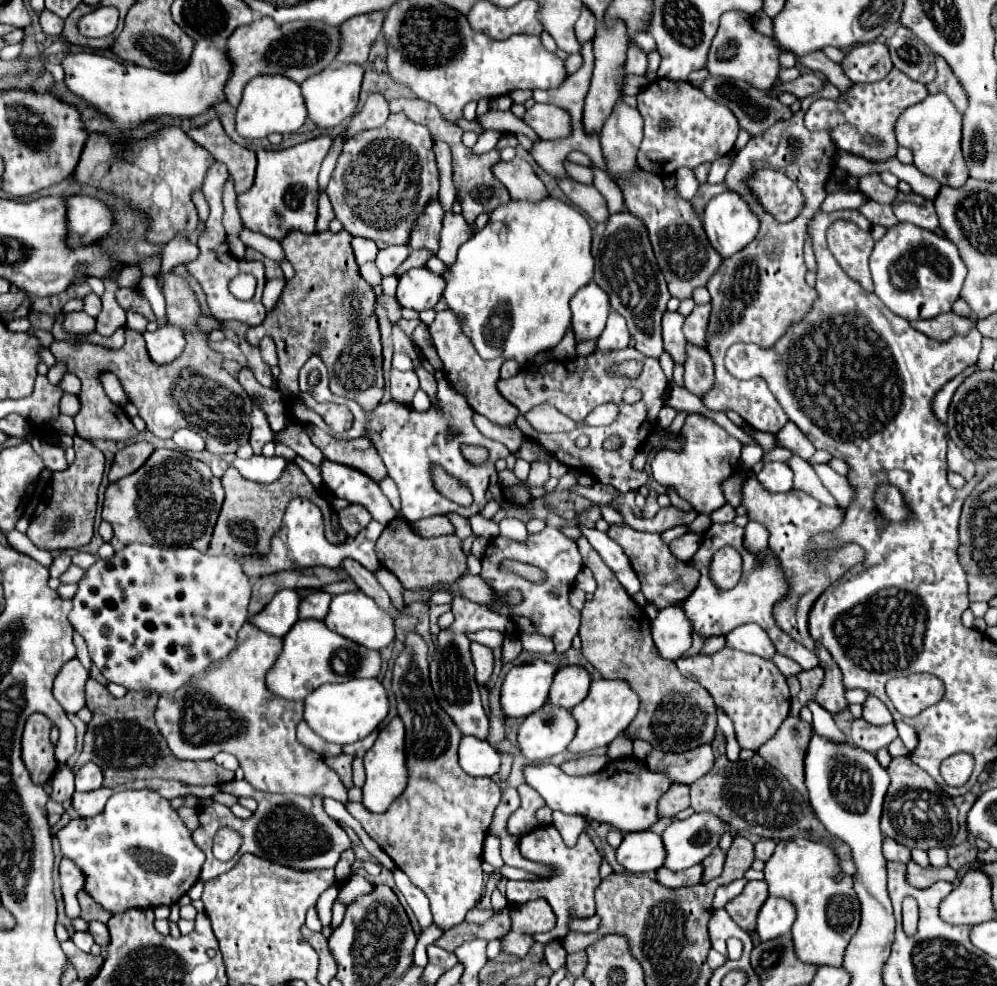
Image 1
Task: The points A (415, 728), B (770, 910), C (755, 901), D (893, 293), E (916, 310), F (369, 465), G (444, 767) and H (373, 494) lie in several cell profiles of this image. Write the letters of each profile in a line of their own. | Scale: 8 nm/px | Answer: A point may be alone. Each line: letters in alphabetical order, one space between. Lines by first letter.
A G
B
C
D E
F
H

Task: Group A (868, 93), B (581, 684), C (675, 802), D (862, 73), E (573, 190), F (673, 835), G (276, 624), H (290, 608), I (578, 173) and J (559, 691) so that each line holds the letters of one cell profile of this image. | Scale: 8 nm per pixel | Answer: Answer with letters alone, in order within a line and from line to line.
A
B J
C
D
E
F
G H
I

